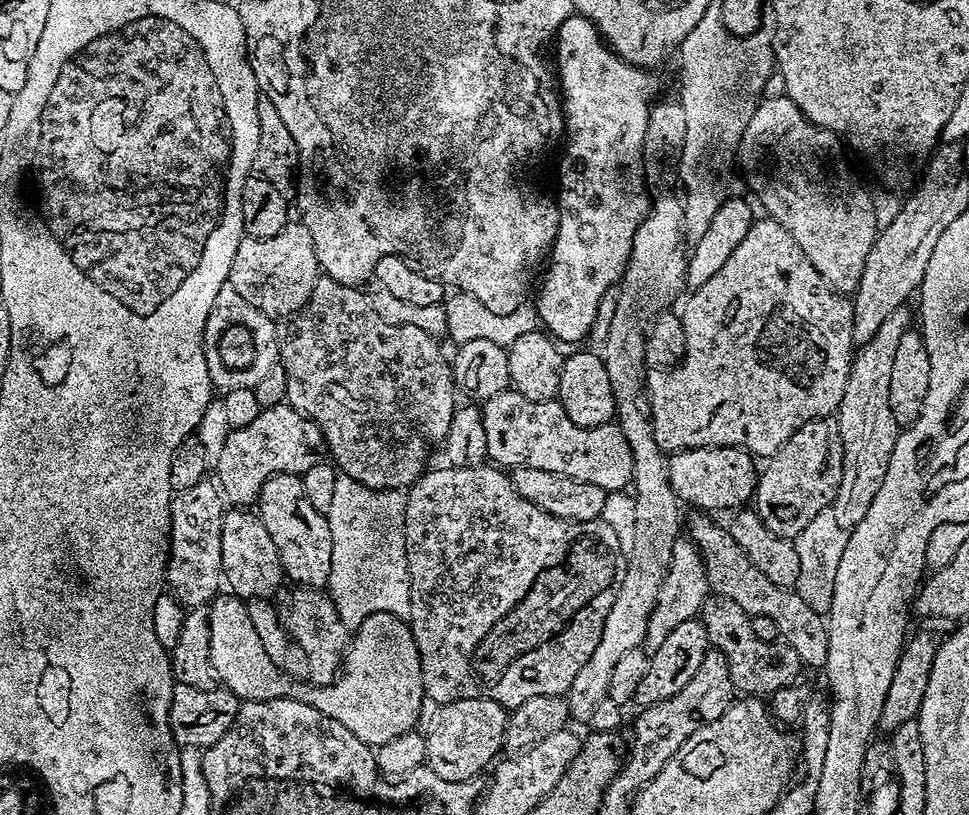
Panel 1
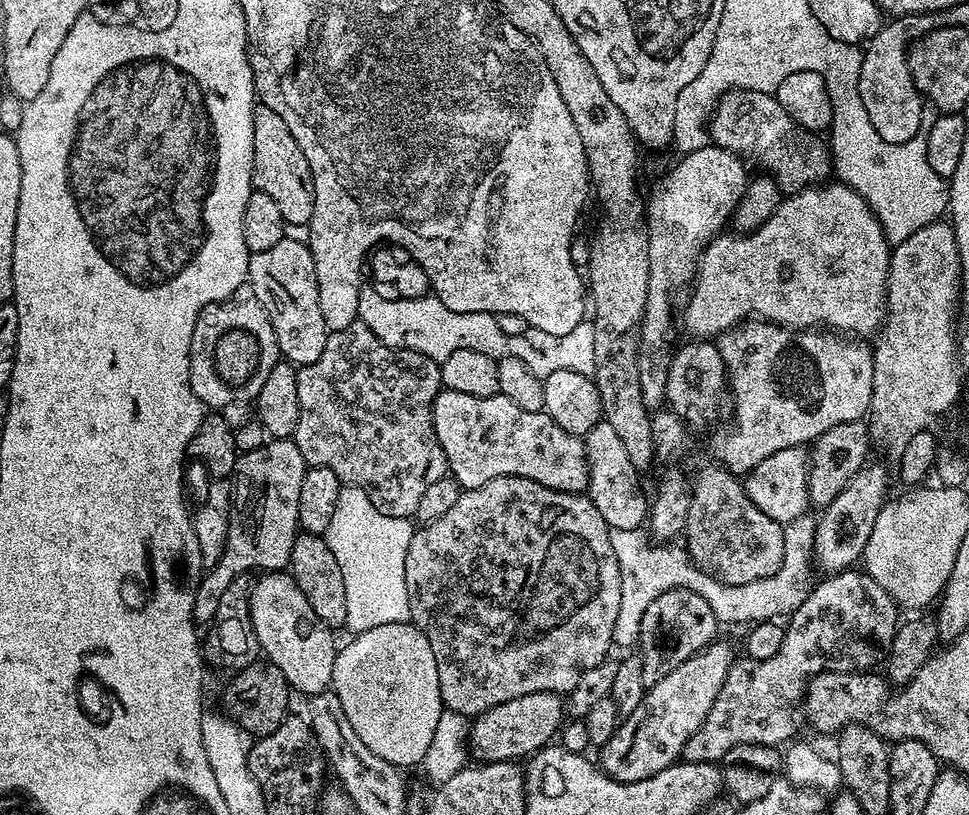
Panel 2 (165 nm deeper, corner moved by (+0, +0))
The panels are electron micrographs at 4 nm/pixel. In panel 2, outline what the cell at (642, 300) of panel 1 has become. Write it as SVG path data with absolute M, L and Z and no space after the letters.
M708 142L702 150L683 153L680 161L669 170L664 181L656 188L656 193L646 204L646 239L649 246L649 288L646 294L644 314L638 325L638 341L640 356L640 374L642 398L649 410L656 410L665 403L666 378L670 353L674 344L671 340L676 336L676 324L672 321L672 307L680 296L684 287L695 281L698 265L708 243L725 231L724 223L731 221L733 212L736 211L738 202L743 198L748 189L750 179L749 165L741 157L728 148L718 148Z

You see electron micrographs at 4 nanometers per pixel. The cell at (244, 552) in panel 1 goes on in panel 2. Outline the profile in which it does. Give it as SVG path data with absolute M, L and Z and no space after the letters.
M279 570L276 572L264 572L261 580L251 585L249 594L249 610L252 619L254 634L257 635L260 643L263 659L278 666L286 678L289 689L293 693L301 692L304 698L311 698L319 692L329 691L334 674L334 658L338 651L338 643L334 637L333 629L328 627L318 614L314 614L314 609L310 602L306 602L306 594L298 590L298 582L287 571Z

